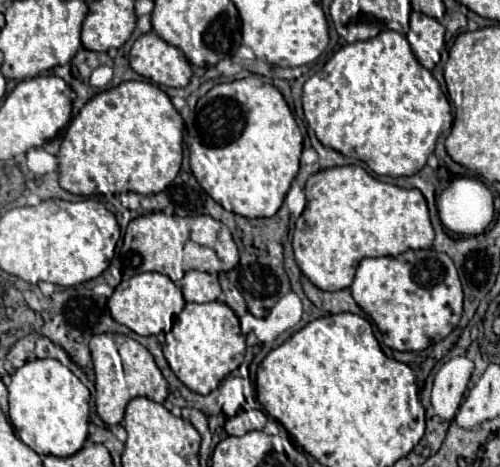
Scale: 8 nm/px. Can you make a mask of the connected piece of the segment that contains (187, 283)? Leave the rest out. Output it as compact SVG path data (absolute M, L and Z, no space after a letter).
M188 271L182 281L178 281L184 299L194 303L208 303L216 301L220 295L220 283L216 275L204 273L204 271Z

